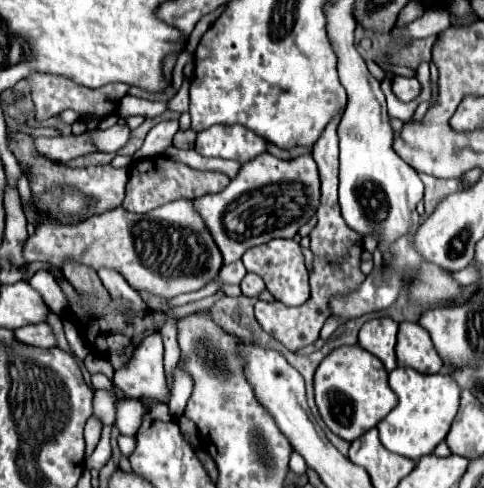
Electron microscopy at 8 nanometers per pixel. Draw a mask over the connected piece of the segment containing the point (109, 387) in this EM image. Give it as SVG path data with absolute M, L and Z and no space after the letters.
M95 373L95 375L91 375L91 385L93 385L93 389L103 389L103 391L111 391L111 393L115 393L111 379L107 379L103 373Z

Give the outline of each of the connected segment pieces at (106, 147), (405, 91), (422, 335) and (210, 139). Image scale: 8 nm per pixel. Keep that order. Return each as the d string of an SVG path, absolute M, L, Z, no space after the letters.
M117 123L115 127L111 127L107 131L93 129L93 131L89 131L89 137L99 151L119 151L129 139L129 127L123 123Z
M393 77L393 93L405 103L415 101L421 95L421 83L417 77Z
M399 323L395 353L397 365L401 367L411 367L419 373L439 373L443 369L429 333L419 323Z
M213 125L197 133L195 151L203 157L221 157L247 163L265 151L267 141L241 125Z

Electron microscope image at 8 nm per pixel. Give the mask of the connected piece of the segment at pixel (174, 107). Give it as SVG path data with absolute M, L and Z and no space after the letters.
M189 77L183 79L181 88L175 93L175 97L169 101L169 109L175 113L183 113L183 111L187 111L187 107L189 107Z

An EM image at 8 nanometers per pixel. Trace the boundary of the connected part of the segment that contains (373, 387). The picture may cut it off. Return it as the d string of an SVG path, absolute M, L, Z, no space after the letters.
M343 345L331 351L315 371L315 401L325 425L345 441L359 439L373 429L395 405L397 395L389 387L383 363L359 345Z

